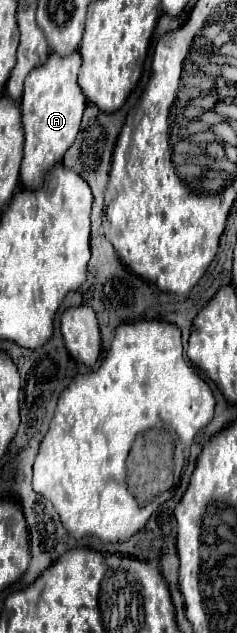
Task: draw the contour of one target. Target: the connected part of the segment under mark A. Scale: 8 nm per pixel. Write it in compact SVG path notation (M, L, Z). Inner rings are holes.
M52 52L44 64L34 68L22 92L22 128L24 128L24 158L20 166L20 182L38 190L44 184L46 172L62 162L64 152L74 144L80 132L80 120L86 108L86 98L78 86L78 70L80 70L80 54L72 52L68 56L60 56Z

